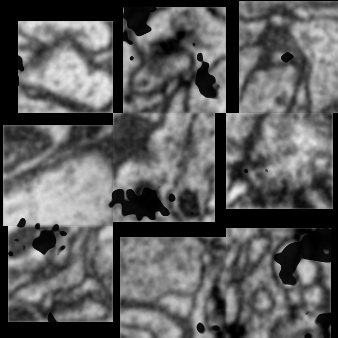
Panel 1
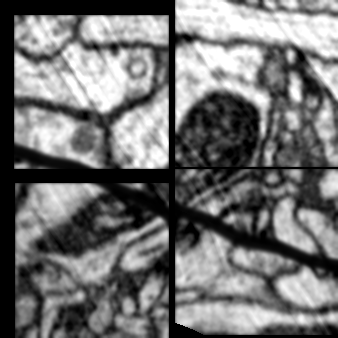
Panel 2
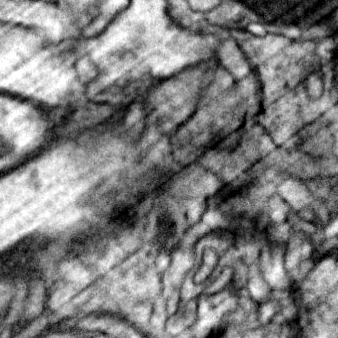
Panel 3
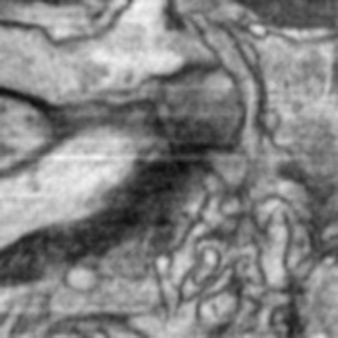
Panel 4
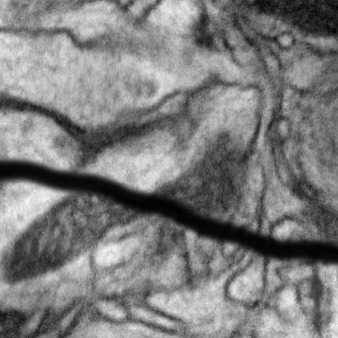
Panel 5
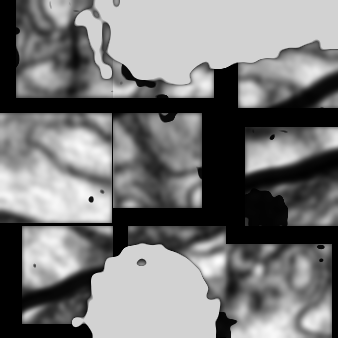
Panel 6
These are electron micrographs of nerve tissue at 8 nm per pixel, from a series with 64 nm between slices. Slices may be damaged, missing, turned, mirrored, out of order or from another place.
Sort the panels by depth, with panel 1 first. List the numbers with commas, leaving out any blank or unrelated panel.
1, 3, 4, 5, 6, 2

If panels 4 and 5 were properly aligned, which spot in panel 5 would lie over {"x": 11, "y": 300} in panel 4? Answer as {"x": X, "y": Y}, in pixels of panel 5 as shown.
{"x": 40, "y": 291}

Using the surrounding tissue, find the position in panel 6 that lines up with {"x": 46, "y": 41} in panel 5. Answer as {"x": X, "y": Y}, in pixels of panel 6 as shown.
{"x": 19, "y": 153}

